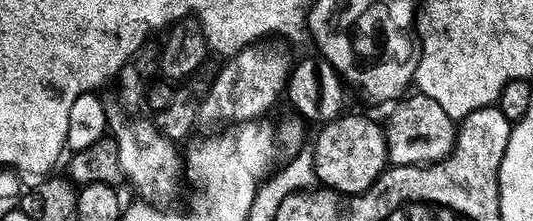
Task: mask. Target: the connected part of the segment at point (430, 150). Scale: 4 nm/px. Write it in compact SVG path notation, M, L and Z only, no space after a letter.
M421 93L413 94L407 94L401 100L403 103L391 113L390 120L385 120L384 123L388 160L396 167L404 165L420 167L439 163L454 149L455 120L450 119L448 113L444 113L444 109L440 109L440 105L432 101L432 97Z

